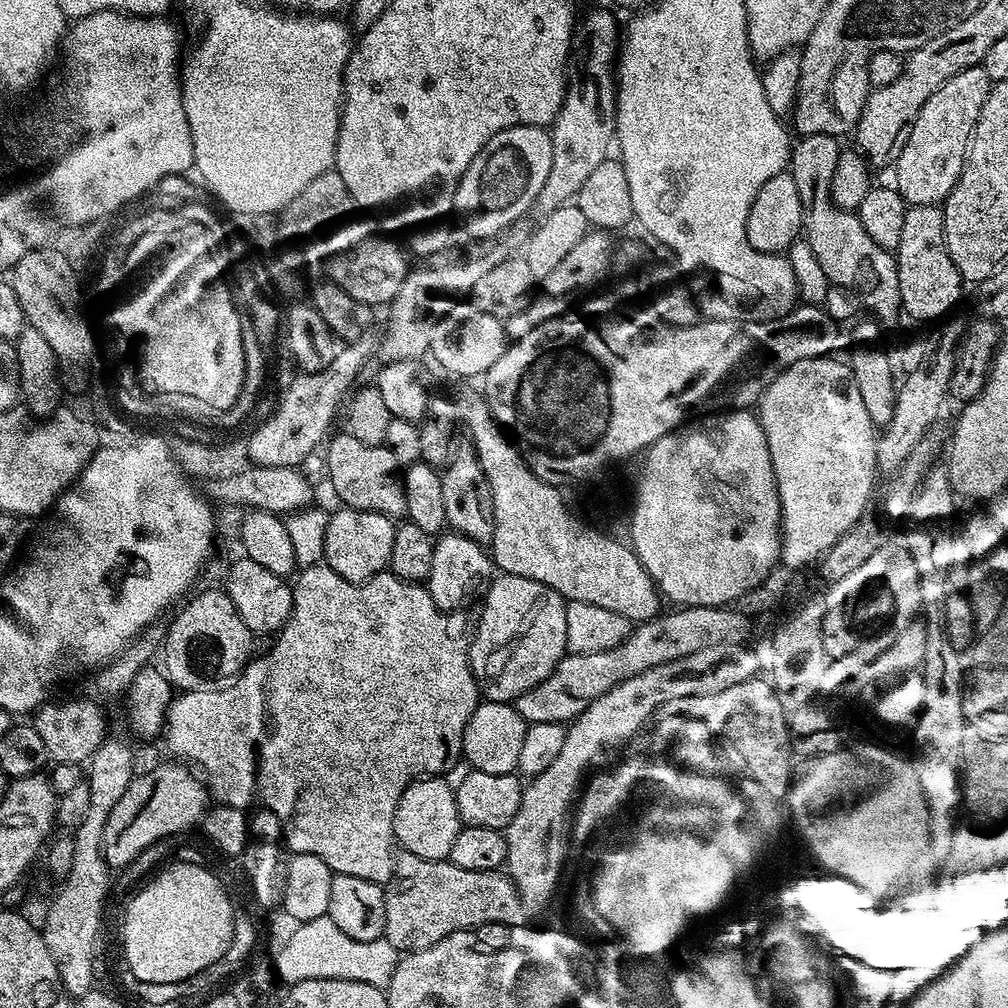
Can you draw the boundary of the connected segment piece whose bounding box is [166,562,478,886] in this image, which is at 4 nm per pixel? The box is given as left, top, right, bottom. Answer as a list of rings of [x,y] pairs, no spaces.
[[[321,562],[310,566],[309,568],[300,568],[298,575],[292,584],[292,609],[290,610],[290,618],[284,623],[283,628],[275,633],[272,645],[269,646],[268,652],[264,652],[260,657],[249,659],[244,665],[244,669],[239,676],[232,681],[231,684],[224,685],[223,688],[215,688],[214,690],[194,690],[193,692],[180,692],[179,695],[172,700],[168,707],[166,737],[168,736],[168,748],[173,752],[175,759],[180,762],[187,762],[189,765],[198,767],[204,771],[202,780],[210,793],[211,799],[216,804],[225,804],[226,806],[234,806],[235,808],[243,808],[245,810],[265,808],[273,811],[278,816],[283,828],[282,840],[286,845],[289,853],[295,854],[305,852],[306,854],[314,854],[318,858],[322,858],[322,862],[326,862],[326,866],[330,866],[333,874],[338,876],[353,876],[354,878],[366,878],[366,882],[374,882],[375,884],[384,886],[388,883],[395,870],[396,856],[394,849],[394,810],[398,806],[398,798],[402,798],[402,794],[406,791],[415,780],[426,776],[440,776],[448,774],[452,767],[456,764],[456,759],[461,759],[464,751],[464,731],[466,730],[466,722],[470,722],[470,714],[474,714],[478,703],[478,689],[476,687],[476,679],[472,673],[472,667],[468,664],[467,651],[448,633],[449,617],[438,610],[438,606],[434,606],[434,600],[430,598],[427,587],[423,583],[413,582],[410,580],[400,580],[393,576],[391,571],[385,570],[379,576],[372,576],[369,580],[363,580],[360,584],[350,582],[346,578],[342,578],[338,574],[334,574],[334,570],[330,570],[327,564]]]

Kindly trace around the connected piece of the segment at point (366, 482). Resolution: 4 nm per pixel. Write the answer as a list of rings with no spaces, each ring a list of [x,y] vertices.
[[[340,430],[331,440],[332,437],[326,444],[328,480],[340,499],[339,503],[345,508],[370,510],[393,518],[403,517],[406,513],[406,494],[402,466],[394,454],[390,454],[390,450],[383,444],[366,446],[366,442],[358,442],[358,438],[354,438],[347,430]]]

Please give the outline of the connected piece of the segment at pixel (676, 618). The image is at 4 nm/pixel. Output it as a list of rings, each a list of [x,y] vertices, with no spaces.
[[[680,606],[672,611],[676,612],[665,611],[650,620],[639,621],[620,644],[610,649],[597,653],[573,652],[564,655],[545,680],[526,690],[514,701],[518,714],[522,714],[529,725],[538,722],[571,722],[582,710],[586,710],[591,700],[606,694],[606,690],[610,690],[621,680],[632,678],[634,674],[640,674],[647,668],[662,666],[666,662],[689,656],[710,644],[739,641],[739,636],[748,628],[749,617],[732,606]]]

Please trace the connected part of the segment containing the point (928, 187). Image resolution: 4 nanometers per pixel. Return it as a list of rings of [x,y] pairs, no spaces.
[[[977,66],[954,74],[954,78],[942,82],[942,86],[926,98],[926,106],[918,110],[894,165],[894,187],[902,194],[905,204],[943,205],[948,199],[964,169],[968,142],[992,85],[984,67]]]

